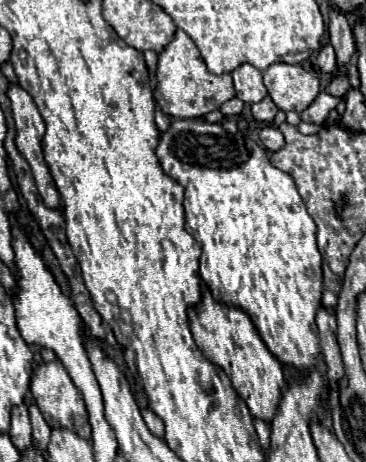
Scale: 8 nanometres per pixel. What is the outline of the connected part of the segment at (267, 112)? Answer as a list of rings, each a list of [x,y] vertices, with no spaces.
[[[266,96],[264,100],[260,100],[258,104],[252,104],[252,114],[254,114],[254,118],[258,122],[272,122],[274,116],[276,116],[276,112],[278,112],[278,108],[274,106],[274,102],[272,102],[270,96]]]

